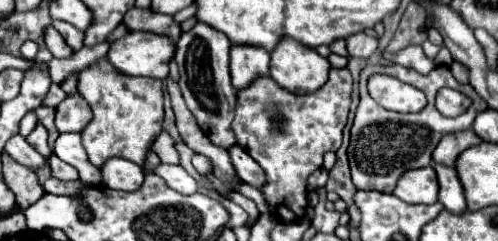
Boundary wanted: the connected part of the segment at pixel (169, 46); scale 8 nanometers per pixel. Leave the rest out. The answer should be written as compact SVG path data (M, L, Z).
M128 31L128 35L110 45L106 57L126 75L166 79L174 51L176 45L166 35L152 31Z

